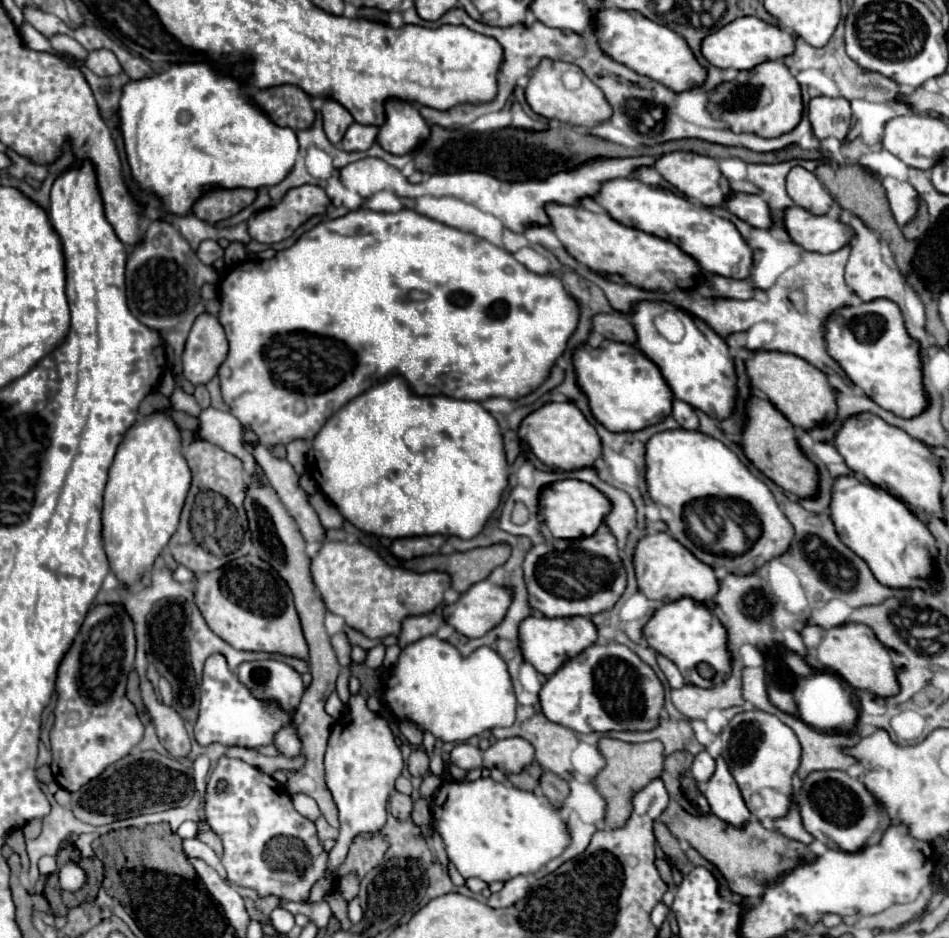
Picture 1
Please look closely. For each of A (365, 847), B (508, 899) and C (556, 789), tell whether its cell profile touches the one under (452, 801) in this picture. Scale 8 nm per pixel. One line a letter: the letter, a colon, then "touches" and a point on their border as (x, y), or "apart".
A: apart
B: touches (516, 876)
C: touches (548, 799)

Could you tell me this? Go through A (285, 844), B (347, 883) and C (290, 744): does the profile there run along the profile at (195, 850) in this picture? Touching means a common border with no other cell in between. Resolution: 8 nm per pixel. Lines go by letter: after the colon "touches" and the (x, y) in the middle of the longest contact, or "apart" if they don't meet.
A: touches (224, 868)
B: apart
C: apart

